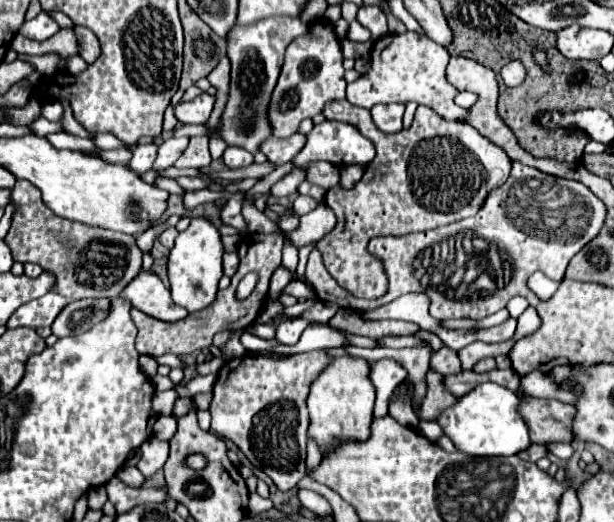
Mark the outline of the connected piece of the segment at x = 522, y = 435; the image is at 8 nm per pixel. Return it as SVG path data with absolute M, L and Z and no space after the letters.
M491 381L479 383L467 395L457 397L457 401L451 407L443 409L435 421L441 425L443 433L453 441L455 449L467 455L515 455L531 443L527 425L517 413L517 395L507 387Z

